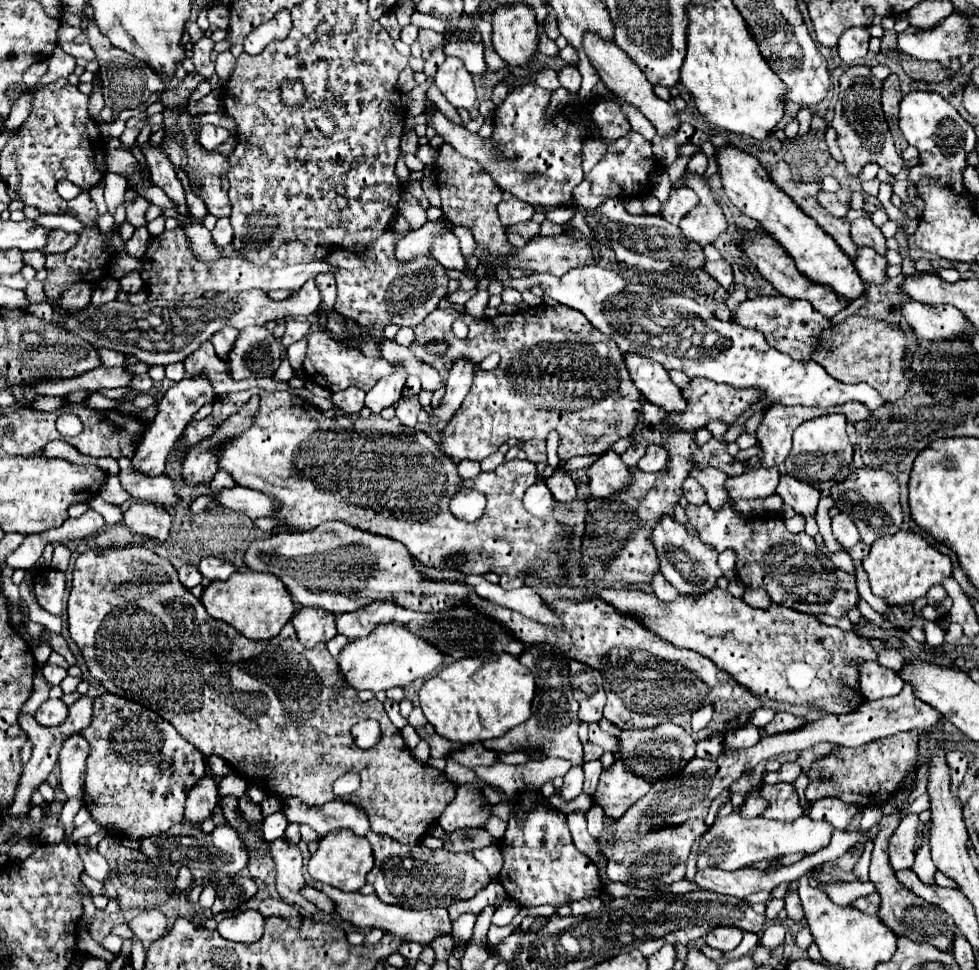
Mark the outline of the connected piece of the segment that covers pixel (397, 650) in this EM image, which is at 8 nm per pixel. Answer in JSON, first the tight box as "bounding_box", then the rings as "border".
{"bounding_box":[338,624,444,692],"border":[[[382,624],[378,626],[370,636],[360,638],[344,646],[344,650],[338,654],[338,674],[342,676],[344,684],[348,688],[360,692],[360,690],[388,690],[394,686],[406,686],[418,678],[426,680],[434,676],[444,662],[444,654],[438,652],[430,642],[424,638],[408,632],[406,628],[400,628],[400,624]]]}

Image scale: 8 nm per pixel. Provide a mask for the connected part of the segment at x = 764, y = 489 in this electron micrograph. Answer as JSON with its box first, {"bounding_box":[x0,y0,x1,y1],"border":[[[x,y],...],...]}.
{"bounding_box":[726,468,780,500],"border":[[[750,468],[740,476],[728,478],[726,488],[732,500],[752,500],[776,494],[780,480],[778,468]]]}

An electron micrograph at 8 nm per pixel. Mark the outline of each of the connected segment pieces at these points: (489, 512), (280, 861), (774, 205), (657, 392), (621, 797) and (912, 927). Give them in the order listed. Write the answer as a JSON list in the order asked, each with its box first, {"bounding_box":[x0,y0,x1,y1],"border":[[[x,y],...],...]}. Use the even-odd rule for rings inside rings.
[{"bounding_box":[218,390,566,580],"border":[[[260,390],[260,394],[264,394],[264,396],[262,396],[262,404],[260,404],[260,408],[258,408],[258,412],[256,412],[256,416],[254,416],[252,426],[250,426],[244,434],[238,434],[238,436],[234,436],[234,438],[228,438],[226,442],[220,444],[220,448],[218,448],[218,454],[220,454],[220,458],[218,458],[218,468],[220,468],[220,470],[226,470],[240,486],[254,488],[254,490],[260,490],[260,492],[264,492],[264,494],[272,494],[276,500],[280,500],[280,502],[282,502],[282,510],[278,512],[278,518],[280,518],[280,520],[286,520],[286,522],[290,524],[288,532],[304,532],[304,530],[312,530],[312,528],[316,528],[316,526],[320,526],[320,524],[324,524],[324,522],[328,522],[328,520],[338,520],[338,522],[344,522],[344,524],[348,524],[348,526],[352,526],[352,528],[366,530],[366,532],[372,532],[372,534],[378,534],[378,536],[388,536],[388,538],[392,538],[392,540],[396,540],[396,542],[402,542],[402,544],[408,548],[408,552],[412,554],[412,558],[414,558],[416,562],[424,564],[424,566],[440,566],[440,568],[442,568],[442,566],[444,566],[444,560],[442,560],[444,556],[462,552],[462,554],[466,554],[466,562],[458,566],[458,570],[460,570],[462,574],[486,574],[486,572],[494,572],[494,574],[508,574],[508,576],[534,574],[536,578],[544,578],[544,580],[562,580],[562,578],[564,578],[564,570],[562,570],[562,566],[560,566],[562,560],[564,560],[564,554],[562,554],[560,550],[562,550],[564,544],[566,544],[566,540],[562,538],[562,536],[566,534],[566,530],[560,528],[560,526],[558,526],[556,522],[552,522],[552,520],[540,520],[540,518],[532,516],[532,514],[526,512],[524,506],[522,506],[522,496],[524,496],[524,492],[534,484],[536,464],[532,464],[532,462],[528,462],[528,460],[518,460],[518,458],[516,458],[516,460],[510,460],[510,462],[500,464],[500,466],[498,466],[496,470],[492,470],[492,472],[480,472],[480,476],[476,476],[476,478],[472,478],[472,480],[462,480],[462,478],[458,476],[456,464],[452,464],[452,460],[448,460],[448,458],[440,452],[438,444],[436,444],[430,436],[426,436],[424,432],[416,432],[416,430],[412,430],[412,428],[402,426],[398,418],[392,418],[392,420],[384,420],[382,416],[370,416],[368,420],[354,420],[354,418],[350,418],[350,416],[328,418],[328,416],[324,416],[314,404],[310,404],[308,400],[304,400],[304,398],[300,398],[300,396],[294,396],[294,394],[290,394],[290,392],[264,392],[264,390]],[[460,486],[476,488],[476,490],[480,490],[480,492],[486,494],[488,506],[486,506],[486,514],[484,514],[482,520],[468,524],[468,522],[456,520],[456,518],[450,514],[450,510],[448,510],[448,500],[450,500],[450,496],[452,496]]]},{"bounding_box":[272,838,314,908],"border":[[[284,838],[272,842],[272,856],[276,862],[276,888],[284,902],[296,904],[300,908],[314,908],[300,890],[306,886],[306,880],[302,876],[302,854],[298,846],[286,844]]]},{"bounding_box":[716,146,866,302],"border":[[[722,146],[716,150],[716,164],[720,172],[720,180],[724,186],[726,196],[730,202],[742,210],[746,216],[758,220],[766,232],[786,248],[786,252],[794,258],[796,268],[812,282],[822,284],[836,292],[838,296],[846,298],[848,302],[860,298],[866,290],[866,284],[860,280],[856,266],[844,252],[838,248],[838,244],[832,240],[832,236],[824,234],[816,222],[806,216],[768,176],[766,168],[750,156],[746,150],[740,150],[736,146]]]},{"bounding_box":[624,352,686,414],"border":[[[632,352],[624,354],[624,358],[634,384],[646,400],[652,400],[652,404],[662,406],[670,414],[684,412],[686,400],[682,396],[682,390],[670,380],[668,372],[660,364]]]},{"bounding_box":[594,760,650,816],"border":[[[616,760],[614,766],[602,772],[598,790],[594,794],[594,802],[604,808],[608,816],[622,816],[638,798],[642,798],[650,790],[650,784],[634,774],[624,770],[622,762]]]},{"bounding_box":[870,814,956,950],"border":[[[884,814],[880,818],[880,828],[878,828],[878,834],[874,838],[874,852],[872,852],[872,862],[870,862],[870,880],[876,884],[878,894],[882,898],[882,908],[880,908],[878,916],[898,936],[906,936],[910,940],[930,942],[932,946],[936,946],[940,950],[952,950],[950,946],[952,946],[952,938],[956,934],[954,920],[944,910],[940,910],[934,904],[928,904],[926,900],[920,900],[916,894],[908,892],[908,888],[904,888],[896,880],[896,876],[892,874],[892,870],[888,866],[888,840],[892,838],[892,832],[896,832],[896,824],[900,824],[898,816]]]}]

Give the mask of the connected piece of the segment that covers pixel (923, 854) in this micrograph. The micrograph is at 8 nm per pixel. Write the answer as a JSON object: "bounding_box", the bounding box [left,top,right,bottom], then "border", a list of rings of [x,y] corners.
{"bounding_box":[912,826,936,884],"border":[[[928,826],[922,832],[922,844],[916,852],[916,860],[912,864],[912,870],[916,872],[916,876],[924,882],[924,884],[934,884],[934,874],[936,874],[936,866],[932,864],[930,858],[930,848],[928,848]]]}

